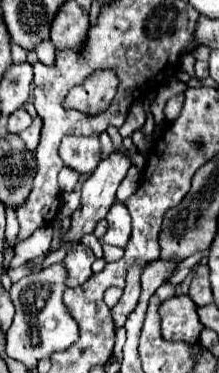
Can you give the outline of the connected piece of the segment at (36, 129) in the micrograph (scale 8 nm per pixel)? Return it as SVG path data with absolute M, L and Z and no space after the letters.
M35 115L35 117L33 117L31 127L29 127L29 129L25 129L25 131L21 133L21 139L25 141L25 145L27 145L27 149L29 149L29 151L35 151L35 149L37 149L39 135L41 135L41 127L43 127L41 117L39 117L39 115Z

